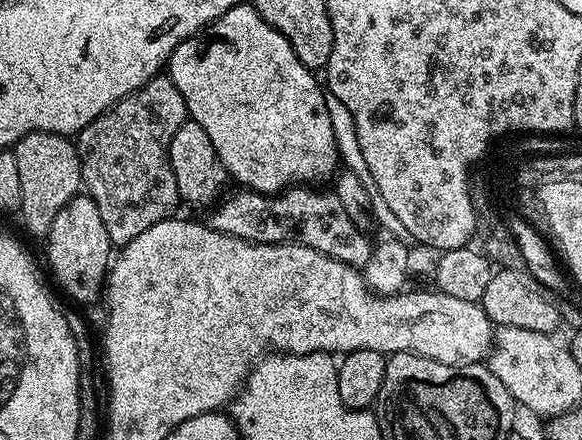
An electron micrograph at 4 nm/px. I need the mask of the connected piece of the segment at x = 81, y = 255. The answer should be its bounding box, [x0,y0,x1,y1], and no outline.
[47,193,111,303]

